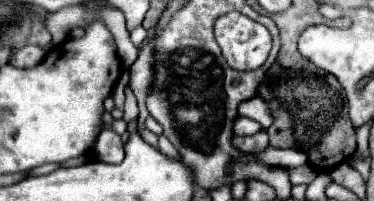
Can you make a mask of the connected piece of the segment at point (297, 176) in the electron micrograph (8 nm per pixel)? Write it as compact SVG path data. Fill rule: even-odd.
M305 164L305 166L299 166L299 168L291 168L291 184L311 184L313 178L315 178L315 170Z

